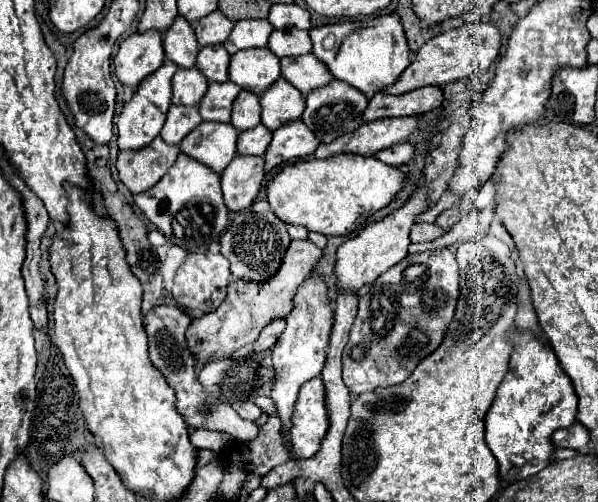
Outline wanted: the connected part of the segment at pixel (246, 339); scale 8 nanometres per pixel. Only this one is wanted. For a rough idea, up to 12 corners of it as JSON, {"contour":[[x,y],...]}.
{"contour":[[292,240],[268,282],[234,280],[192,320],[196,360],[230,356],[288,316],[322,250]]}

